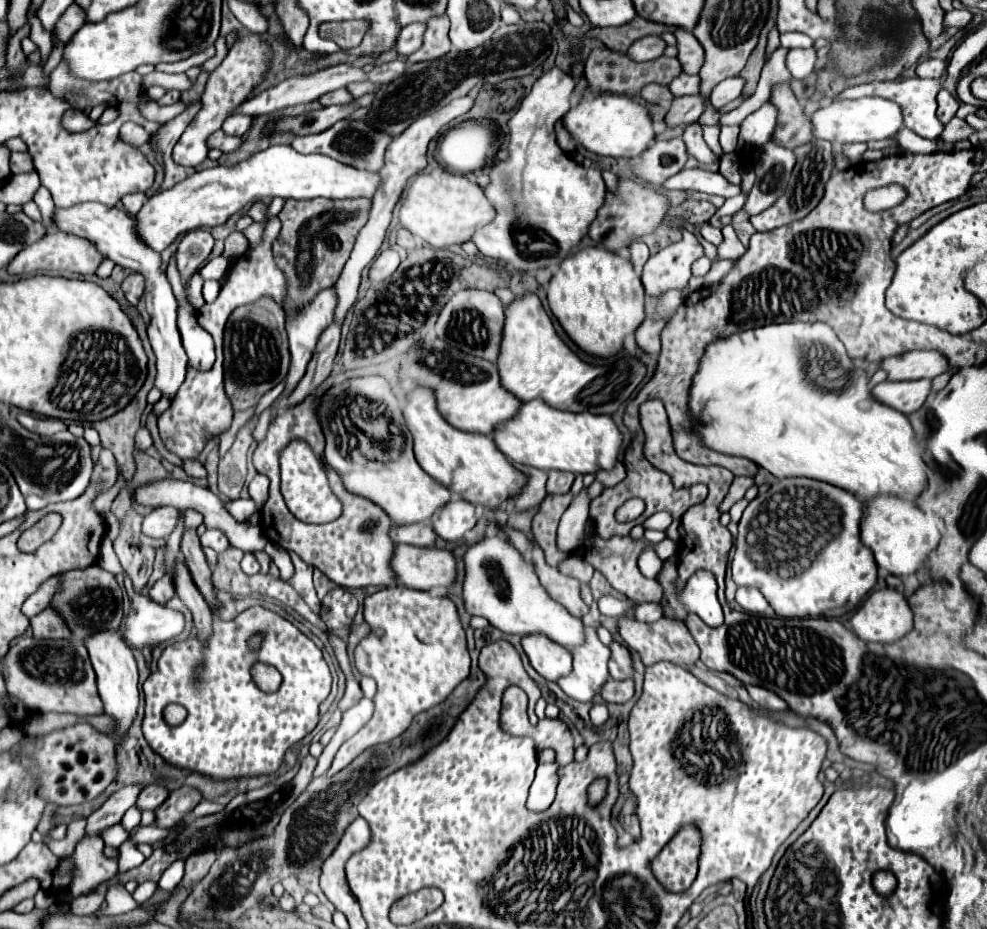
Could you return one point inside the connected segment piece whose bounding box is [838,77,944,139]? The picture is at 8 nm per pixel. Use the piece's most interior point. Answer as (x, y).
(917, 97)

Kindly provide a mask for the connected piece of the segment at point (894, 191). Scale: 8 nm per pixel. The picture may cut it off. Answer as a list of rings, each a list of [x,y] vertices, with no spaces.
[[[888,185],[868,191],[864,197],[864,205],[868,211],[884,211],[900,205],[904,199],[906,199],[906,189],[902,185]]]

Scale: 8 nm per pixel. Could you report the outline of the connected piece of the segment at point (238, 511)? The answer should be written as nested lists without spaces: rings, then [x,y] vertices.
[[[236,499],[236,501],[228,501],[226,505],[224,505],[228,511],[230,511],[230,515],[234,515],[234,519],[236,521],[246,521],[250,515],[254,515],[258,509],[256,509],[256,503],[252,501],[252,499]]]

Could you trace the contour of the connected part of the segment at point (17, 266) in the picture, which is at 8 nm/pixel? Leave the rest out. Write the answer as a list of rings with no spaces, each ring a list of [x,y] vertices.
[[[56,231],[56,233],[48,233],[44,239],[36,241],[28,249],[20,251],[8,265],[8,273],[10,275],[30,275],[38,271],[70,271],[78,275],[94,275],[102,261],[104,261],[104,255],[96,249],[96,245],[92,245],[92,241],[70,235],[70,233]]]

